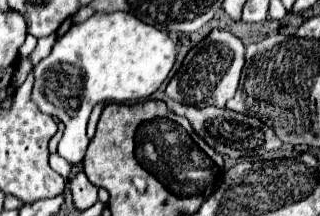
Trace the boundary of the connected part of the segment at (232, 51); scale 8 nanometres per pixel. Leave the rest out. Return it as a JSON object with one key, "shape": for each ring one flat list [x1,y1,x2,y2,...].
{"shape":[[213,29,211,35,205,41,201,41,199,45,195,45,187,53,181,69,169,81,165,93,173,101,187,103,187,105,193,105,193,107,207,107,207,105,225,107,225,103,237,91,243,63,245,63,243,43,225,29]]}

